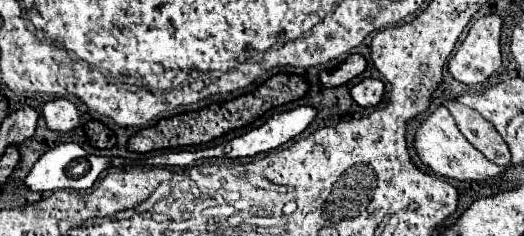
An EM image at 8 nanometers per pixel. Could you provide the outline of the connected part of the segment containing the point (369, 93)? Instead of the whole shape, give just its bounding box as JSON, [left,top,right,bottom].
[351,78,385,108]

